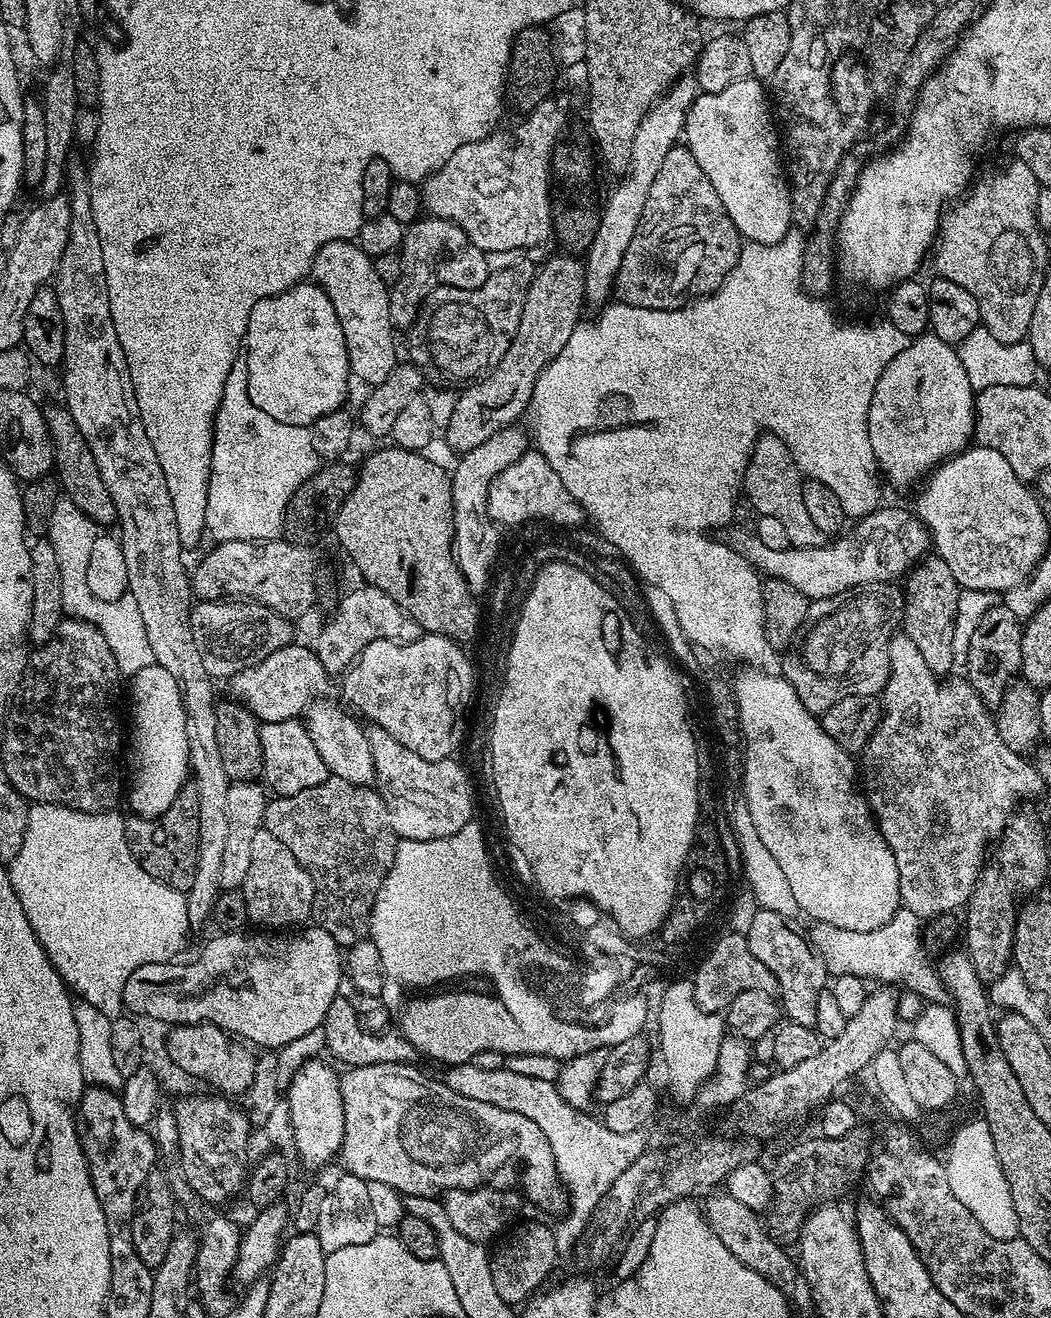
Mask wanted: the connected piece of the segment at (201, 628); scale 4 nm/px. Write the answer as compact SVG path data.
M227 599L200 600L190 614L190 626L194 634L194 646L198 646L198 654L202 658L202 666L206 666L209 676L213 678L231 678L234 673L241 672L249 664L274 654L274 650L282 650L282 646L291 644L294 640L293 621L266 606L251 602L229 602Z

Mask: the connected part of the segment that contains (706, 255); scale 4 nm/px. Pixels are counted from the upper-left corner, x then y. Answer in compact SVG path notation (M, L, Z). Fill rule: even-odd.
M677 146L670 150L670 154L666 154L666 162L662 162L658 174L654 174L654 186L650 186L650 194L646 194L646 206L642 210L638 230L634 234L634 238L630 238L630 246L626 246L626 254L622 257L622 266L618 266L615 295L618 297L619 303L639 308L682 308L685 304L690 304L693 300L699 300L700 297L708 296L720 289L720 285L732 273L732 267L738 262L741 247L741 234L734 226L734 222L730 222L730 218L718 198L718 190L714 190L714 186L710 186L710 178L706 178L706 174L702 174L702 166L698 166L698 162L692 157L692 151L687 146Z

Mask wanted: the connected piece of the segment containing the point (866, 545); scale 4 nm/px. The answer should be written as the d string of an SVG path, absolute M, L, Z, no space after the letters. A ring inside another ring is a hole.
M883 505L870 514L859 519L858 528L836 541L810 548L786 547L782 550L771 549L764 545L755 533L736 532L728 538L729 547L735 549L736 554L747 560L756 571L769 579L788 582L797 587L809 600L821 600L834 597L840 593L864 588L884 577L888 569L905 575L912 564L921 561L931 549L931 536L927 525L924 525L909 509L898 506ZM892 540L896 545L896 561L884 560Z

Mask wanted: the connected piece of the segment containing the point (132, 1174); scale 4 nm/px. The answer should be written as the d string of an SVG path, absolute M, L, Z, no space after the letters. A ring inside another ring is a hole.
M88 1086L76 1110L76 1133L88 1163L88 1173L106 1214L109 1229L127 1229L140 1198L140 1189L157 1167L158 1149L153 1133L130 1122L121 1097L111 1088Z

